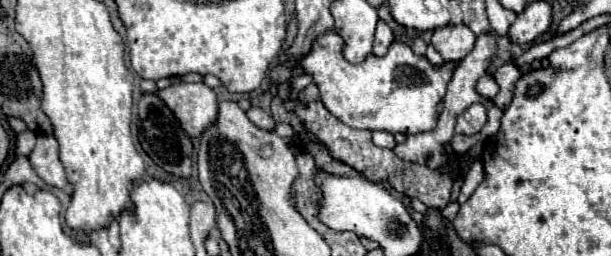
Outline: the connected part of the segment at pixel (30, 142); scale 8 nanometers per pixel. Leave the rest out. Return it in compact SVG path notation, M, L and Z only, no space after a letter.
M29 129L19 133L17 135L17 153L19 155L29 155L33 151L33 147L35 147L35 139L37 139L37 135L33 131L29 131Z

